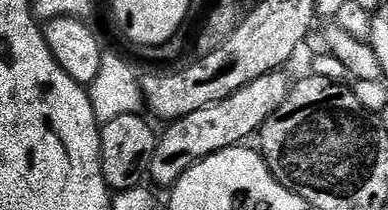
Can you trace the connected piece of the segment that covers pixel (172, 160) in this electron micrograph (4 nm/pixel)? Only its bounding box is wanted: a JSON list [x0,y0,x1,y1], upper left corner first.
[148,70,291,190]

